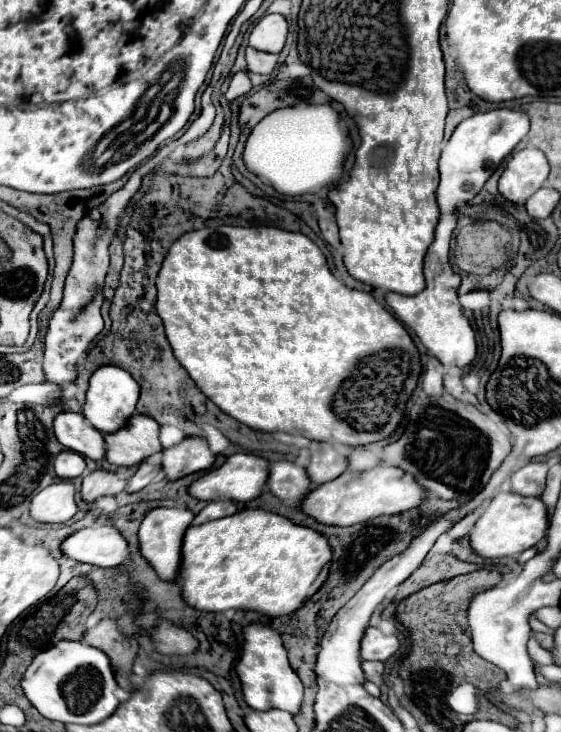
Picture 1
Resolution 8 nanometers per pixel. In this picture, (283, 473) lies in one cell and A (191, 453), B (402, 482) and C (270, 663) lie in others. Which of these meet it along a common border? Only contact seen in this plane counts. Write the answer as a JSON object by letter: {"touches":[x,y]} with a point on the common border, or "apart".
{"A":"apart","B":{"touches":[305,496]},"C":"apart"}

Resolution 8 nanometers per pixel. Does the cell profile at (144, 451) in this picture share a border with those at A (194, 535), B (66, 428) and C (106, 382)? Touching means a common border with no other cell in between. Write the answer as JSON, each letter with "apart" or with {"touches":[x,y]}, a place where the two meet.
{"A":"apart","B":{"touches":[105,446]},"C":{"touches":[120,428]}}

